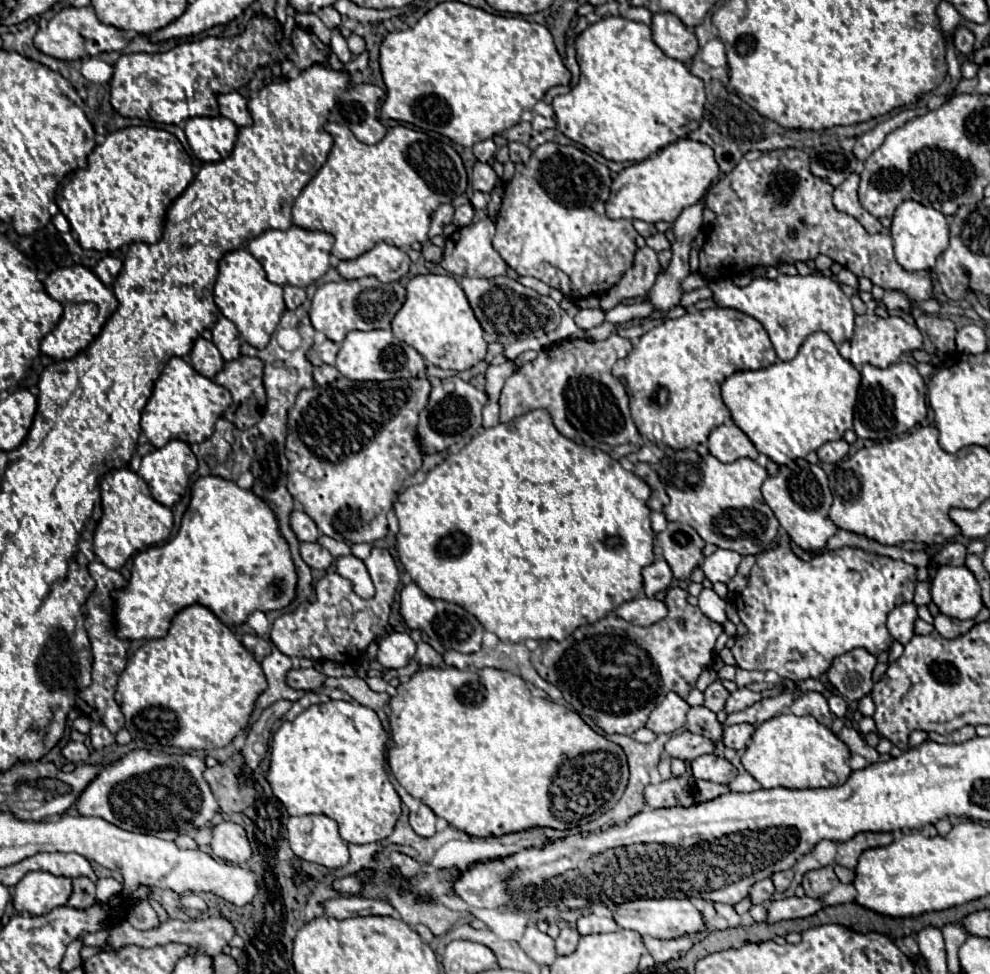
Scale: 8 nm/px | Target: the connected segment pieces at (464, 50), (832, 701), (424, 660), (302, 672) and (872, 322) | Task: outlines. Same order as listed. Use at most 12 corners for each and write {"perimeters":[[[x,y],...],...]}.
{"perimeters":[[[439,3],[379,47],[381,119],[463,147],[571,73],[547,27]],[[839,695],[829,697],[829,709],[841,719],[847,703]],[[417,633],[415,659],[425,667],[441,667],[441,657],[429,643],[421,641]],[[317,669],[287,673],[287,685],[297,691],[315,691],[323,685]],[[855,317],[853,365],[889,367],[921,349],[921,331],[901,317]]]}

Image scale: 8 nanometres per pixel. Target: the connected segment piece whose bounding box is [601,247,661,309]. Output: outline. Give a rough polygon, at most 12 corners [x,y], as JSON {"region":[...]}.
{"region":[[637,249],[631,269],[601,297],[611,309],[643,297],[661,271],[657,253]]}

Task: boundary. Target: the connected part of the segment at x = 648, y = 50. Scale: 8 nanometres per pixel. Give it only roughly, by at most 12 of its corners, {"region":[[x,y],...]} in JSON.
{"region":[[603,17],[575,39],[557,129],[643,161],[703,117],[703,81],[649,25]]}

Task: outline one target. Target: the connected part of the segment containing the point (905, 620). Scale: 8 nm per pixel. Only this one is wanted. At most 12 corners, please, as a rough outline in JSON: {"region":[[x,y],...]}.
{"region":[[895,607],[887,615],[889,635],[907,643],[913,637],[917,607]]}

